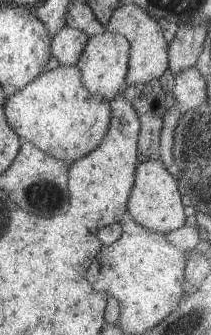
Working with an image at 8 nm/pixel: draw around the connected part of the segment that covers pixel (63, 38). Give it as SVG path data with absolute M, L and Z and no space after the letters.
M65 26L52 38L50 53L60 66L76 66L90 36L75 28Z

